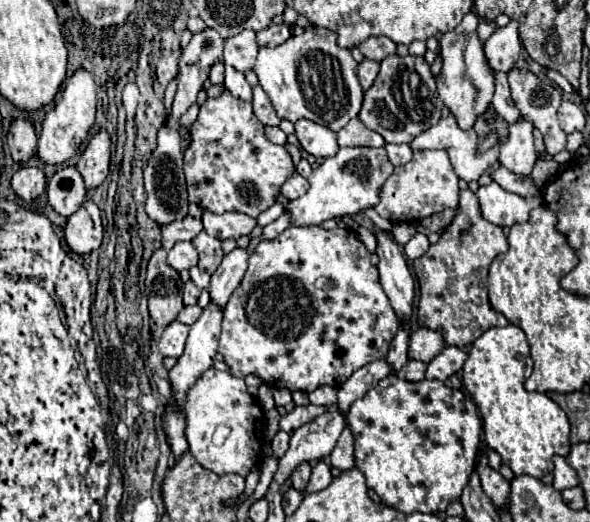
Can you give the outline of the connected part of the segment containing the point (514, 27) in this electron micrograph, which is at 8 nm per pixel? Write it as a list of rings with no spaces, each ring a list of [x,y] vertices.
[[[510,20],[506,26],[498,28],[484,42],[484,52],[486,52],[488,64],[492,70],[508,72],[516,64],[520,50],[522,50],[522,44],[518,38],[518,24],[514,20]]]

